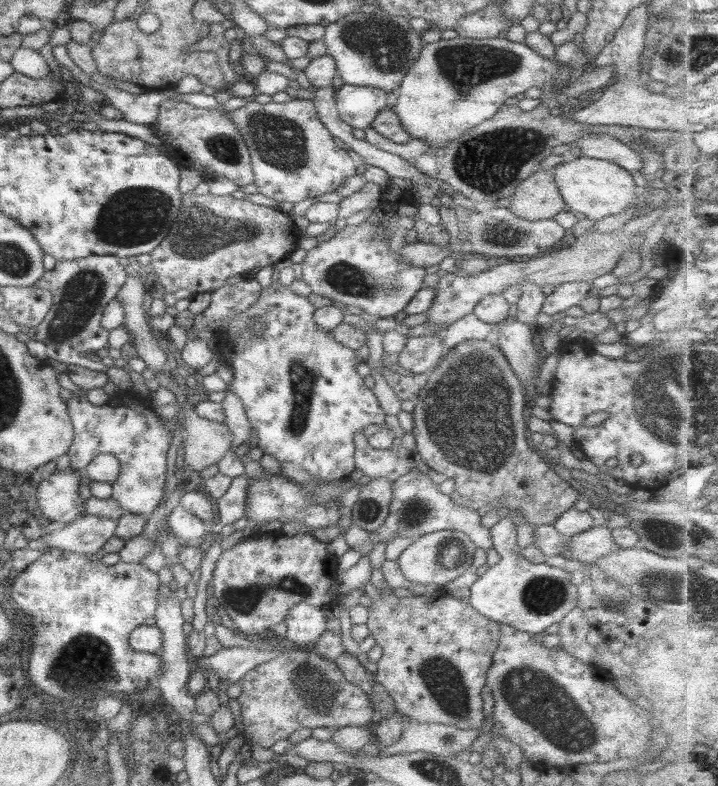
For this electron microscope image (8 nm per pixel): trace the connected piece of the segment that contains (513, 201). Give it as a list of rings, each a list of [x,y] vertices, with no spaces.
[[[537,170],[521,180],[508,199],[510,212],[525,220],[541,220],[563,211],[565,203],[551,178],[551,170]]]

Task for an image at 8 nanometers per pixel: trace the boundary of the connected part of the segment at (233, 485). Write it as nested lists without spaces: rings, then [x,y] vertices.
[[[244,474],[231,478],[227,490],[215,502],[219,526],[231,524],[245,514],[245,497],[249,478]]]

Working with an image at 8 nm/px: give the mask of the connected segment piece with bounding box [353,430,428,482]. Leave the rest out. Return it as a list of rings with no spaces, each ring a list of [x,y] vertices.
[[[361,430],[355,434],[353,444],[354,468],[361,470],[363,476],[369,476],[370,479],[384,478],[393,482],[412,468],[428,471],[420,461],[416,460],[415,446],[411,446],[409,450],[401,445],[397,448],[373,449],[370,448]]]

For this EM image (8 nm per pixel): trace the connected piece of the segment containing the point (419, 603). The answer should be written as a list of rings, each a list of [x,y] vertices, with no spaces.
[[[389,587],[383,588],[380,596],[381,599],[371,599],[372,604],[367,607],[364,623],[375,645],[381,647],[381,657],[376,662],[373,674],[377,684],[381,684],[391,696],[394,710],[418,723],[432,722],[459,729],[479,730],[483,722],[483,703],[479,694],[485,684],[485,670],[491,665],[491,654],[497,646],[500,624],[481,616],[464,598],[447,595],[445,598],[431,600],[423,595],[415,595],[415,598],[395,598],[392,588]]]

